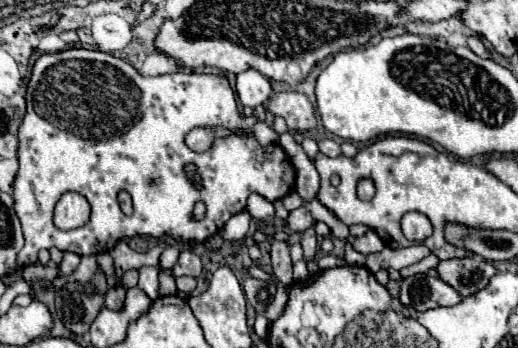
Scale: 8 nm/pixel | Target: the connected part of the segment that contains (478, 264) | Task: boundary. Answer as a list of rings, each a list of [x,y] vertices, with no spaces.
[[[454,258],[438,264],[438,276],[458,290],[460,296],[470,296],[486,288],[494,274],[496,268],[484,258]]]

